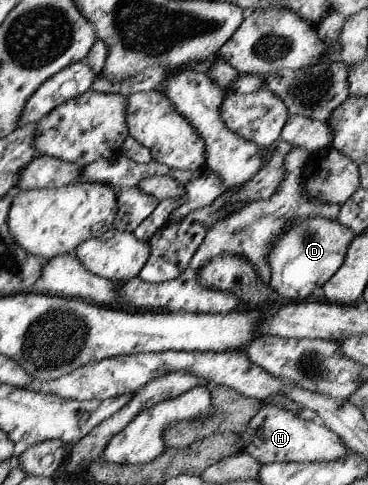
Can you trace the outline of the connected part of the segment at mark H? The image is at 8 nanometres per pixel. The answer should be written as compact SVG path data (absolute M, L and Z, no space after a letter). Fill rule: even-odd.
M262 403L259 413L248 423L247 429L242 434L244 441L244 452L253 456L261 465L266 463L329 463L344 459L349 453L347 446L340 440L340 437L332 432L326 425L318 419L307 421L294 412Z

